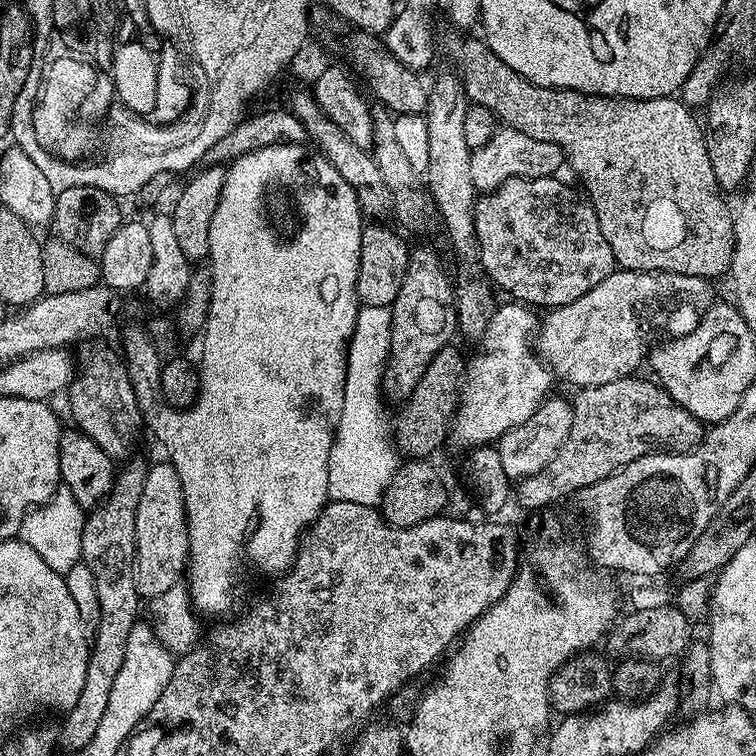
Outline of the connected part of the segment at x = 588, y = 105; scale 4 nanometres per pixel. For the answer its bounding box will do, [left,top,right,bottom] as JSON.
[444,34,734,278]

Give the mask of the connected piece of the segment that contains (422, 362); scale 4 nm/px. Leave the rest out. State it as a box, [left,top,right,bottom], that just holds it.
[382,247,458,402]

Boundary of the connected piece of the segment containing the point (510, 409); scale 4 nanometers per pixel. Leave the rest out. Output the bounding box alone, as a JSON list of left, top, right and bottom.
[450,303,554,450]

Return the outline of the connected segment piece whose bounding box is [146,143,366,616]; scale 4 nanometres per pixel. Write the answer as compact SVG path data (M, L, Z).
M280 143L268 145L265 148L242 154L236 160L231 161L227 165L224 174L224 185L222 186L222 194L218 198L218 206L214 210L214 218L210 218L210 246L206 257L207 263L212 266L212 297L210 298L210 306L208 307L208 317L204 323L204 331L202 333L202 341L204 345L200 348L200 362L198 361L198 371L200 374L200 390L188 408L176 408L173 410L164 410L160 416L147 417L146 424L152 428L156 428L156 436L160 439L162 447L168 451L167 459L174 466L174 470L178 470L178 478L182 478L182 494L186 498L186 518L188 519L188 563L186 565L186 587L188 595L192 597L192 606L197 613L208 616L220 616L223 612L228 612L232 608L232 599L236 596L236 583L240 580L240 575L249 568L252 572L257 572L260 576L279 577L292 567L292 563L296 561L296 549L304 535L308 531L308 527L316 521L318 514L324 509L328 503L328 467L330 466L330 446L336 437L336 427L338 426L338 418L342 414L342 398L346 390L346 366L348 365L348 340L354 334L354 322L356 321L356 313L358 311L358 301L356 299L356 279L358 278L358 258L360 257L360 243L362 242L362 234L364 233L364 225L366 217L358 206L358 198L354 194L354 190L346 182L346 178L342 178L342 174L334 168L327 158L319 151L311 150L307 152L307 147L303 143Z

